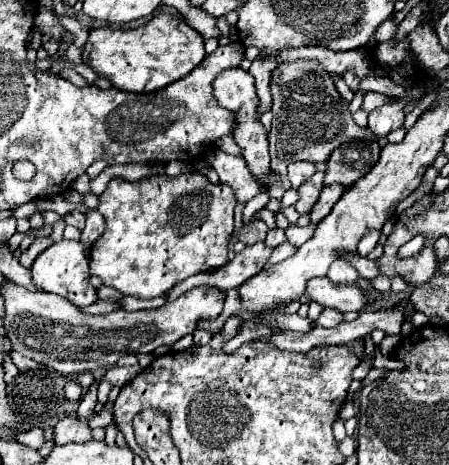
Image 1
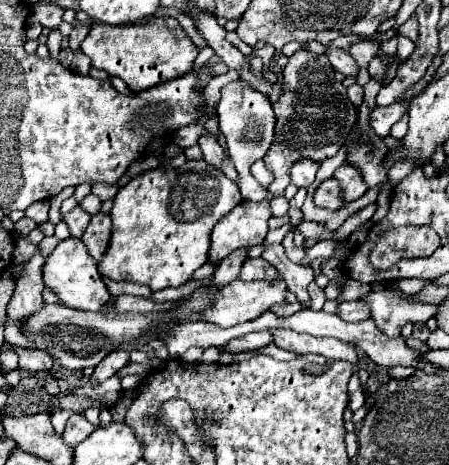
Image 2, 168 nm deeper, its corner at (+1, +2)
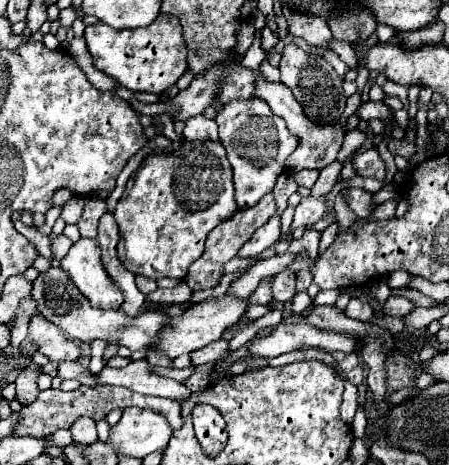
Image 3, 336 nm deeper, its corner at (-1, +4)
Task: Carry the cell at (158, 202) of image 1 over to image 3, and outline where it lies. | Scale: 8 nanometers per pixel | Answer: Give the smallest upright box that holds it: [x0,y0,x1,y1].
[113,141,237,279]

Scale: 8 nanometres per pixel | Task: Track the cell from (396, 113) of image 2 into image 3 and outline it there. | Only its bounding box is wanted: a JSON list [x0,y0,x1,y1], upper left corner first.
[355,101,391,125]

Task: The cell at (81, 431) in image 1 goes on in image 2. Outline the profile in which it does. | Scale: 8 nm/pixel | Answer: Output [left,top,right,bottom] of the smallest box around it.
[63,415,95,447]

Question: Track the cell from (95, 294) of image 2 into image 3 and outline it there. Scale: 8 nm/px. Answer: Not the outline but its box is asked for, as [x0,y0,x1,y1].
[61,239,123,309]

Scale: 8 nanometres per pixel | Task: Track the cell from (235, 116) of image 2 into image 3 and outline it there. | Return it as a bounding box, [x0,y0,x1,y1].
[215,99,299,209]

